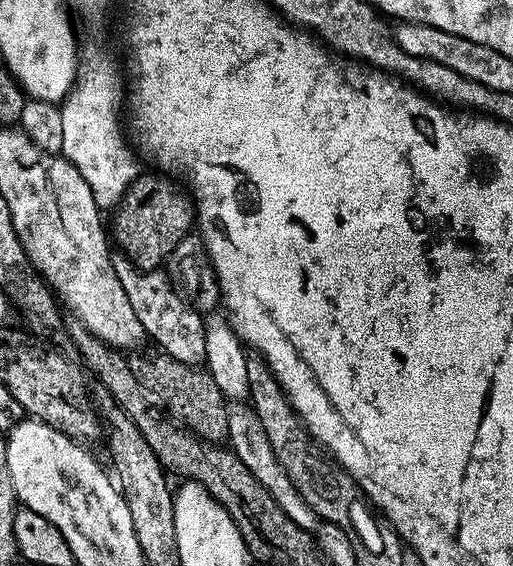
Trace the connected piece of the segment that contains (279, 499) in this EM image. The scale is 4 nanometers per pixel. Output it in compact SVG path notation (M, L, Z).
M240 400L233 401L229 405L226 442L232 453L238 456L238 460L242 460L246 468L250 468L254 480L258 480L258 484L262 484L262 488L266 488L266 492L274 496L274 504L278 504L282 512L286 512L286 516L290 516L290 520L298 524L298 528L312 530L319 527L321 518L316 515L314 508L310 508L310 504L306 504L306 500L302 500L302 496L298 496L298 488L294 488L290 476L286 476L286 468L278 464L278 456L274 456L274 448L270 448L270 439L266 437L266 428L262 428L262 420L258 420L251 405Z

